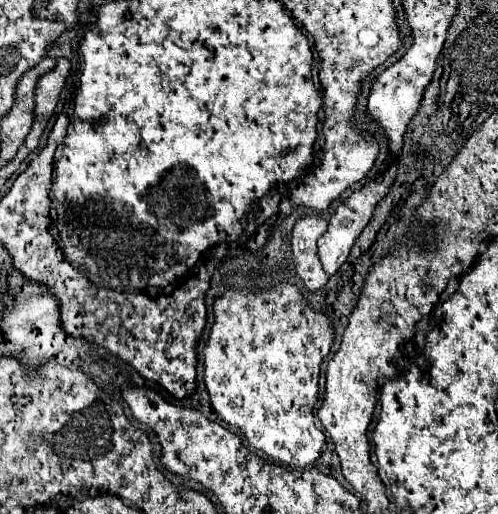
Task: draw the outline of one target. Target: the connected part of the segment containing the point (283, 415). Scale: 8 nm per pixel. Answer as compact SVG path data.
M275 282L263 292L231 288L215 298L215 322L205 344L205 386L215 412L247 436L249 446L293 468L313 464L325 446L325 434L315 426L313 406L319 398L319 368L335 340L331 320L313 308L291 282Z

